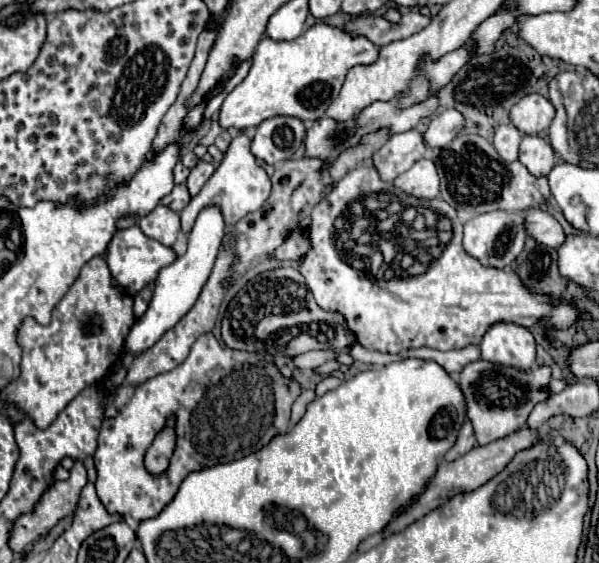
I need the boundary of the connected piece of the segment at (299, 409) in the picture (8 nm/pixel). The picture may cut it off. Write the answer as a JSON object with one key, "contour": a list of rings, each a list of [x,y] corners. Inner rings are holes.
{"contour":[[[303,391],[303,393],[295,399],[295,403],[293,403],[293,411],[291,411],[291,427],[299,423],[299,419],[305,415],[307,405],[309,405],[313,399],[315,399],[315,393],[313,393],[313,391]]]}

